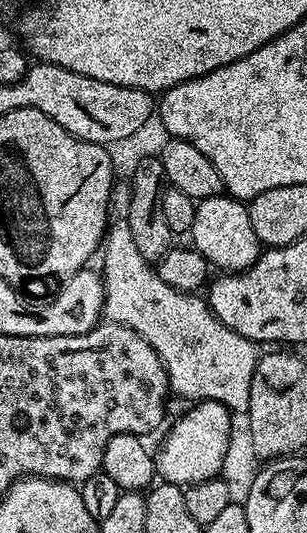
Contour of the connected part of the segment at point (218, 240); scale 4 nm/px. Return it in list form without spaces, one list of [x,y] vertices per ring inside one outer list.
[[[222,192],[197,202],[195,224],[191,231],[192,249],[198,250],[209,261],[210,267],[221,272],[246,270],[262,252],[262,244],[251,228],[249,207],[242,199],[231,198]]]

